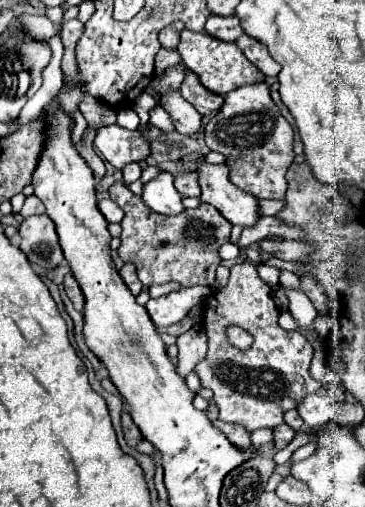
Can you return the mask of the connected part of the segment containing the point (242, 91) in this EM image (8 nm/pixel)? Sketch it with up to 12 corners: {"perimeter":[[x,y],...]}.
{"perimeter":[[266,83],[224,97],[204,129],[230,181],[284,199],[292,127]]}

